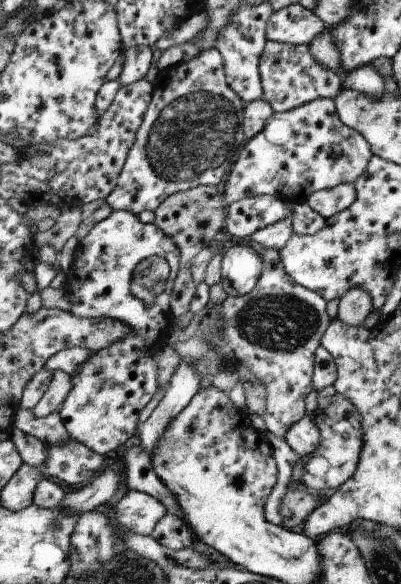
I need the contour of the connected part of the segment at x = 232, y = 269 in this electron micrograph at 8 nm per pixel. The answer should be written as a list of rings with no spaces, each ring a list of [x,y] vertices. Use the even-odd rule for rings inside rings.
[[[232,243],[223,247],[222,286],[232,297],[250,293],[262,269],[260,256],[248,244]]]

